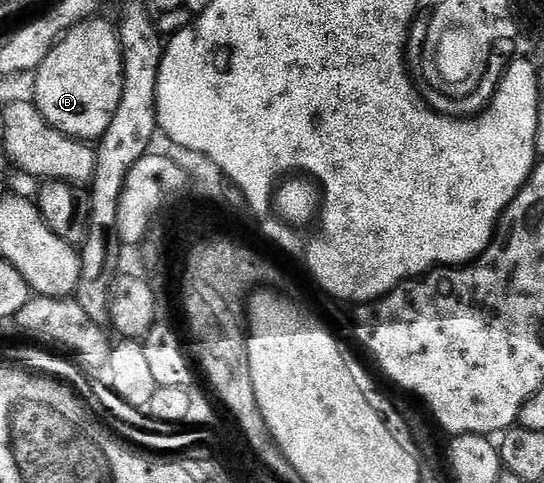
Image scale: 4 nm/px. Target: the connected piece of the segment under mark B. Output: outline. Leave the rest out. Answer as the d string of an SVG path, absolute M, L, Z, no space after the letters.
M103 16L87 18L68 30L58 42L52 46L49 56L34 71L35 107L45 116L45 120L53 128L76 140L98 140L103 137L105 128L109 128L109 120L117 112L117 104L121 104L121 88L123 87L123 53L119 43L119 31L114 21L106 22Z

